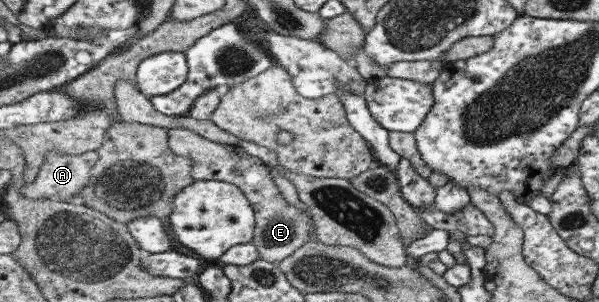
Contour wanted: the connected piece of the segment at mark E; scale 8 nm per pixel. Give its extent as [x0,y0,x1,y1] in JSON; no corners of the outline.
[168,129,313,263]

